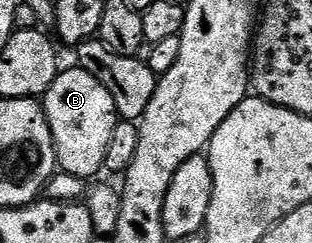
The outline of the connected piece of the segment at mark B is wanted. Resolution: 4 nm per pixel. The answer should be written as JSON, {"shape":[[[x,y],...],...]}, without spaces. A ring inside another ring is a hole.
{"shape":[[[72,66],[68,72],[67,69],[60,71],[41,103],[53,134],[58,167],[84,178],[101,172],[105,150],[109,150],[109,138],[113,138],[117,123],[115,103],[109,90],[105,90],[105,86],[101,86],[101,82],[97,82],[97,78],[93,78],[93,74],[84,68]]]}

